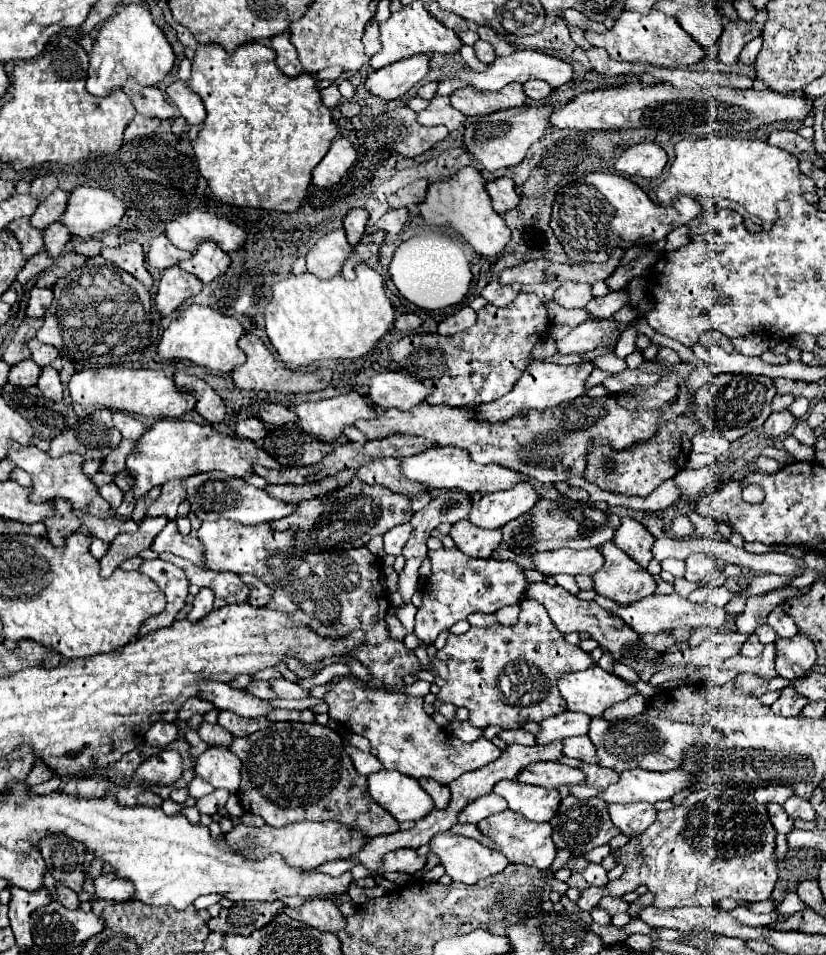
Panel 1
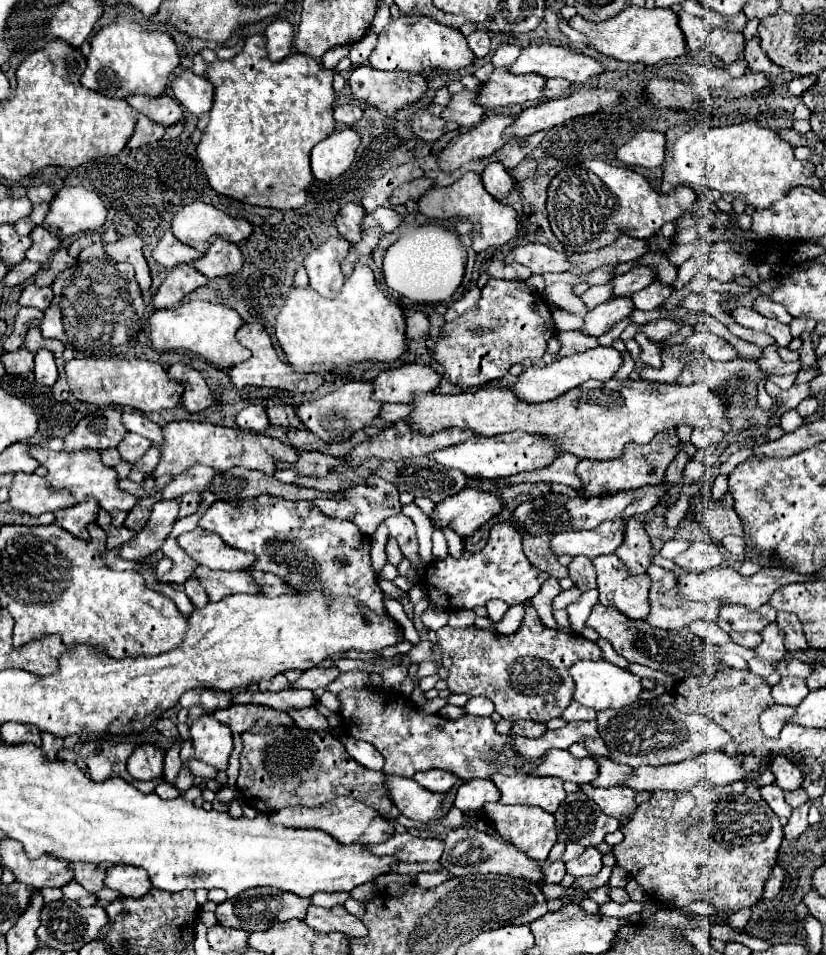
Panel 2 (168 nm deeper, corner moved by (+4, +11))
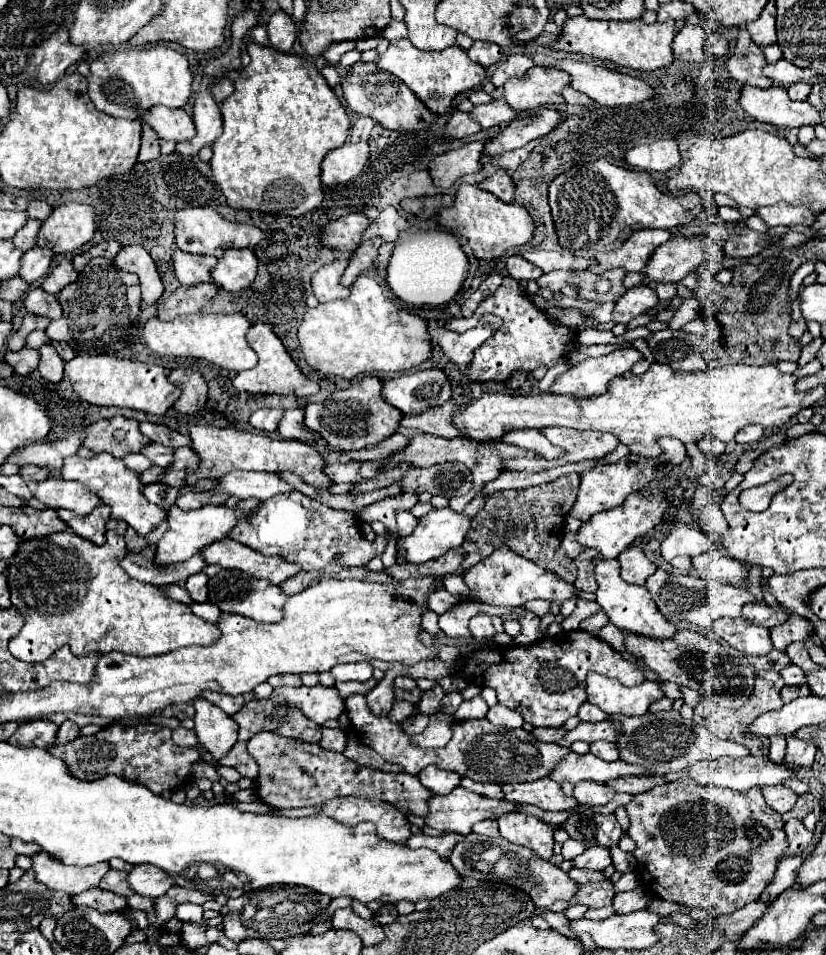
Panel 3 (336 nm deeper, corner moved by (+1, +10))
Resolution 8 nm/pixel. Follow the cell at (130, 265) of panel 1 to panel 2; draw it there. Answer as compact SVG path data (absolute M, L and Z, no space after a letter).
M128 235L128 237L122 237L118 239L116 243L110 243L110 245L104 245L106 253L114 259L114 261L126 261L130 265L134 265L136 269L136 281L140 285L142 291L148 291L150 285L152 285L152 279L150 279L150 269L148 269L148 263L142 255L142 239L136 237L136 235Z

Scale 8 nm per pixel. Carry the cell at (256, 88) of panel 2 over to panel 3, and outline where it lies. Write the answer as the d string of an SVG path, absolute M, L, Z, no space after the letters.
M251 42L247 46L247 52L249 52L249 66L245 66L241 72L239 72L239 78L235 80L235 92L231 96L227 96L223 102L221 102L221 116L223 116L223 134L213 142L213 158L211 158L211 170L213 170L213 178L215 182L219 184L221 192L225 194L227 198L227 204L231 208L247 208L247 210L261 210L261 212L275 212L275 214L285 214L285 216L303 216L307 214L309 210L317 208L323 200L323 188L321 188L321 178L319 178L319 164L323 160L323 156L333 150L333 148L339 148L347 136L349 136L349 116L345 114L345 108L341 106L339 98L335 96L335 92L329 88L329 84L325 82L325 78L321 76L321 72L317 70L317 66L313 62L309 62L307 58L303 56L297 56L297 54L285 54L285 52L279 52L271 46L261 46L261 44L255 44Z

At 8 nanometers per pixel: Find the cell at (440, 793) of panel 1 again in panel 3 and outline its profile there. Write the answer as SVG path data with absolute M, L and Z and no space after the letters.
M427 766L419 772L419 780L423 786L427 786L433 794L449 794L453 788L459 786L461 776L449 770L441 770L437 766Z

